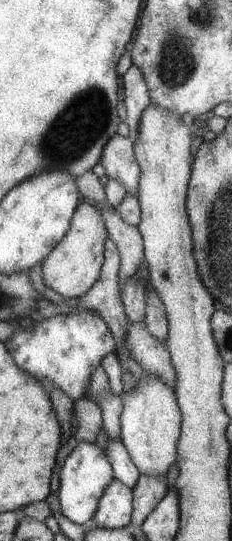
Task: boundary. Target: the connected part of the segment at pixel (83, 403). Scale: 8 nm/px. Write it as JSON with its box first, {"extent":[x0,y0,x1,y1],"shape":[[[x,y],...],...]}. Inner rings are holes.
{"extent":[73,396,103,443],"shape":[[[86,396],[75,400],[73,404],[76,440],[94,443],[98,432],[103,428],[101,408],[97,402]]]}

